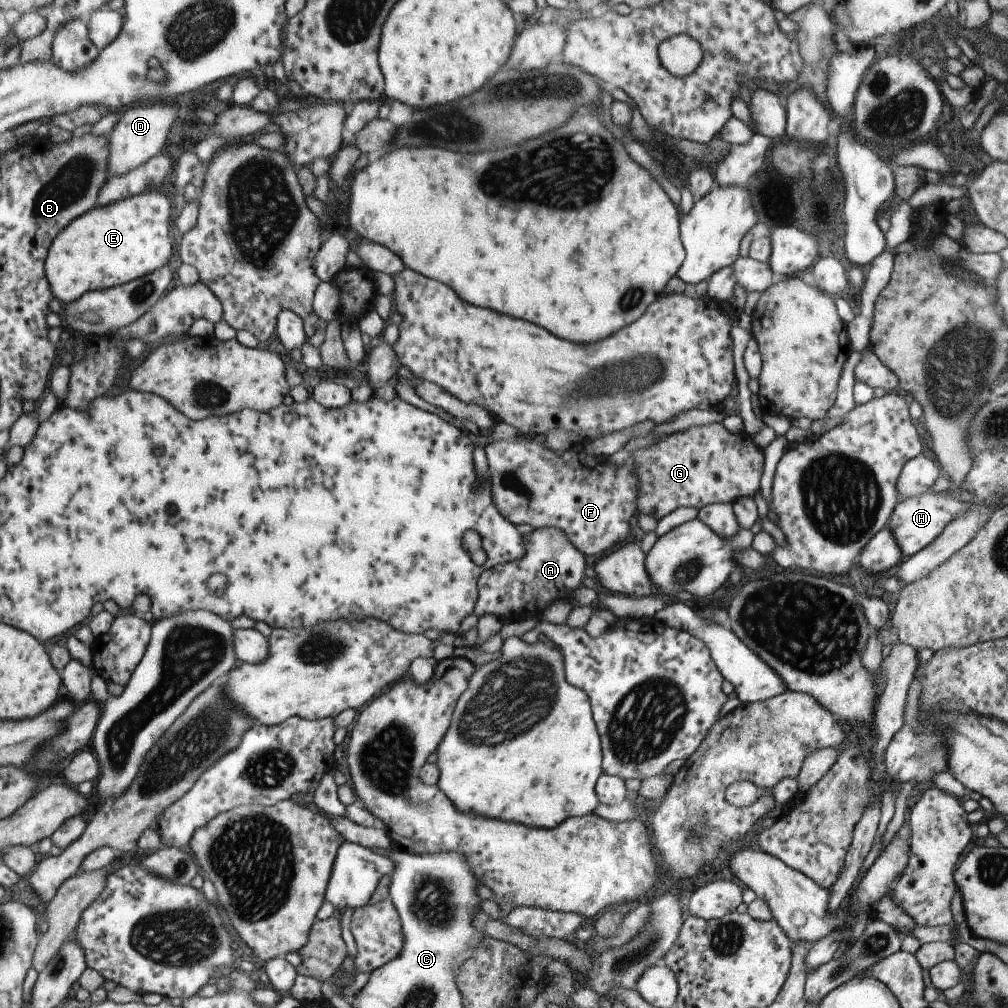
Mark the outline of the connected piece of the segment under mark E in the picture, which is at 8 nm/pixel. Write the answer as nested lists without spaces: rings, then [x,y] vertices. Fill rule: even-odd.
[[[149,188],[147,192],[139,192],[105,206],[96,205],[70,220],[53,237],[44,260],[43,272],[53,297],[61,300],[62,305],[72,303],[86,292],[122,285],[167,265],[172,249],[169,234],[173,230],[169,222],[172,213],[170,201],[159,188]]]

